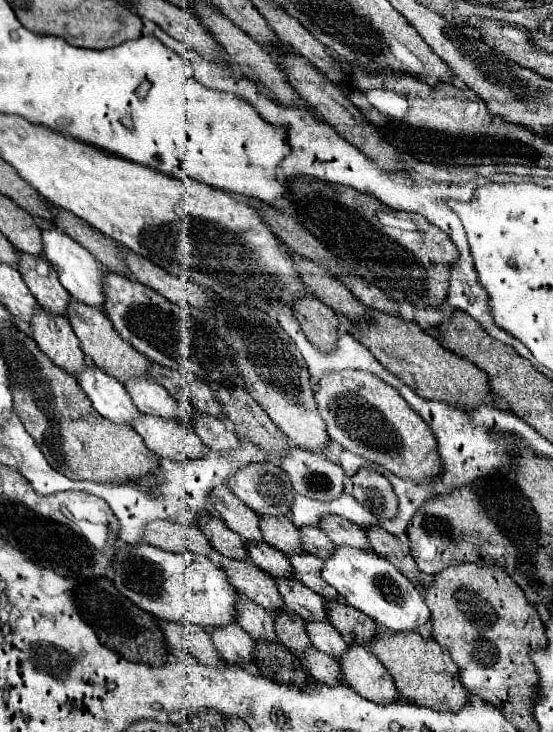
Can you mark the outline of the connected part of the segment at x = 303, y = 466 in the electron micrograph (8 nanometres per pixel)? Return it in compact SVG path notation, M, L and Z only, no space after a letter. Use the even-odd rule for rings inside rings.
M293 446L281 458L281 466L289 476L293 490L307 498L331 502L345 490L343 468L321 454Z

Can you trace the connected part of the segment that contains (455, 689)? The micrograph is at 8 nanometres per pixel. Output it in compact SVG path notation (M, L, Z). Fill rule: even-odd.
M387 630L381 632L375 640L371 640L369 648L383 662L387 672L393 676L395 686L405 700L411 700L413 704L427 708L437 708L439 712L445 710L457 712L459 708L463 708L463 704L467 704L469 692L459 682L459 672L457 672L459 668L451 660L449 652L443 646L439 646L435 640L423 642L423 638L417 632L391 634Z

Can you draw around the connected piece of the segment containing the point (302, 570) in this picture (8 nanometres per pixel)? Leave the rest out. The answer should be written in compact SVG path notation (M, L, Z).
M291 554L287 556L293 564L293 572L295 578L303 584L307 584L313 592L319 592L325 600L339 600L339 592L335 592L335 588L331 588L331 584L327 584L323 580L323 576L319 576L319 572L323 570L323 560L319 560L313 554Z

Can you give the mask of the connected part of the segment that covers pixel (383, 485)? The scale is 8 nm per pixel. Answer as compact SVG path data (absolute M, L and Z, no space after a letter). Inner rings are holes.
M359 470L353 478L353 496L379 520L397 516L397 496L389 480L373 470Z

